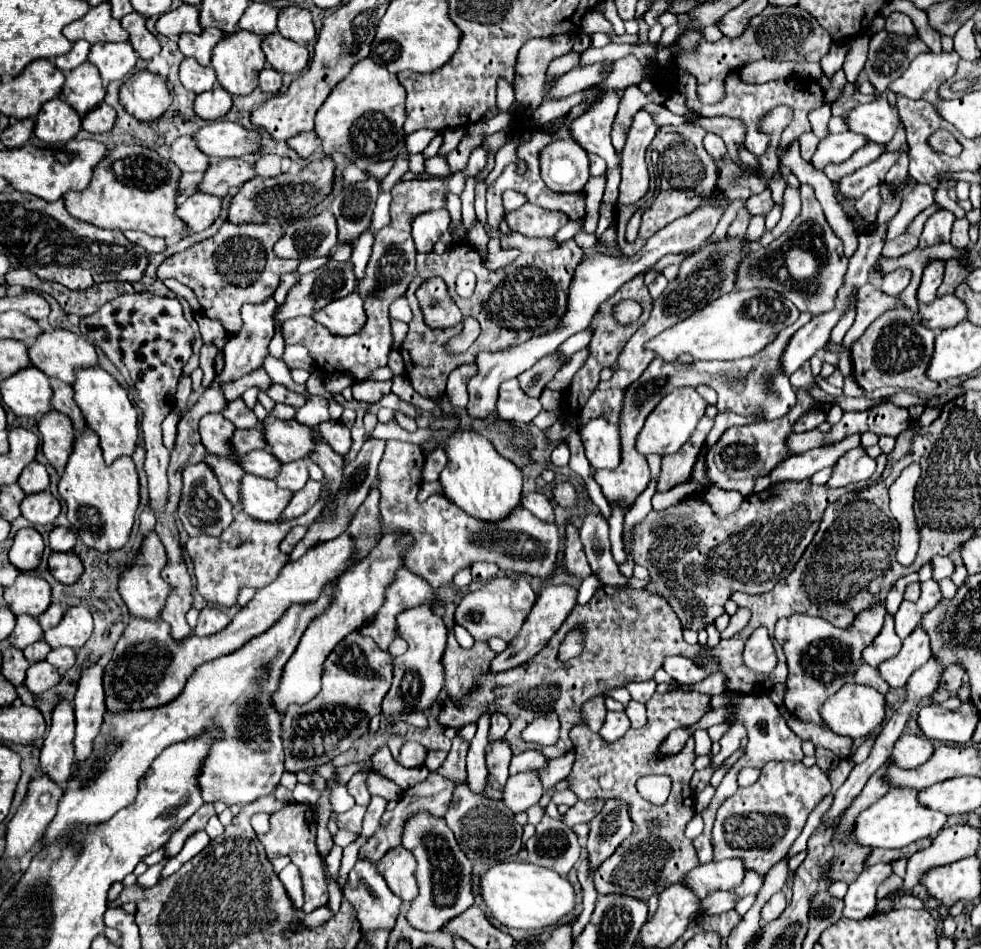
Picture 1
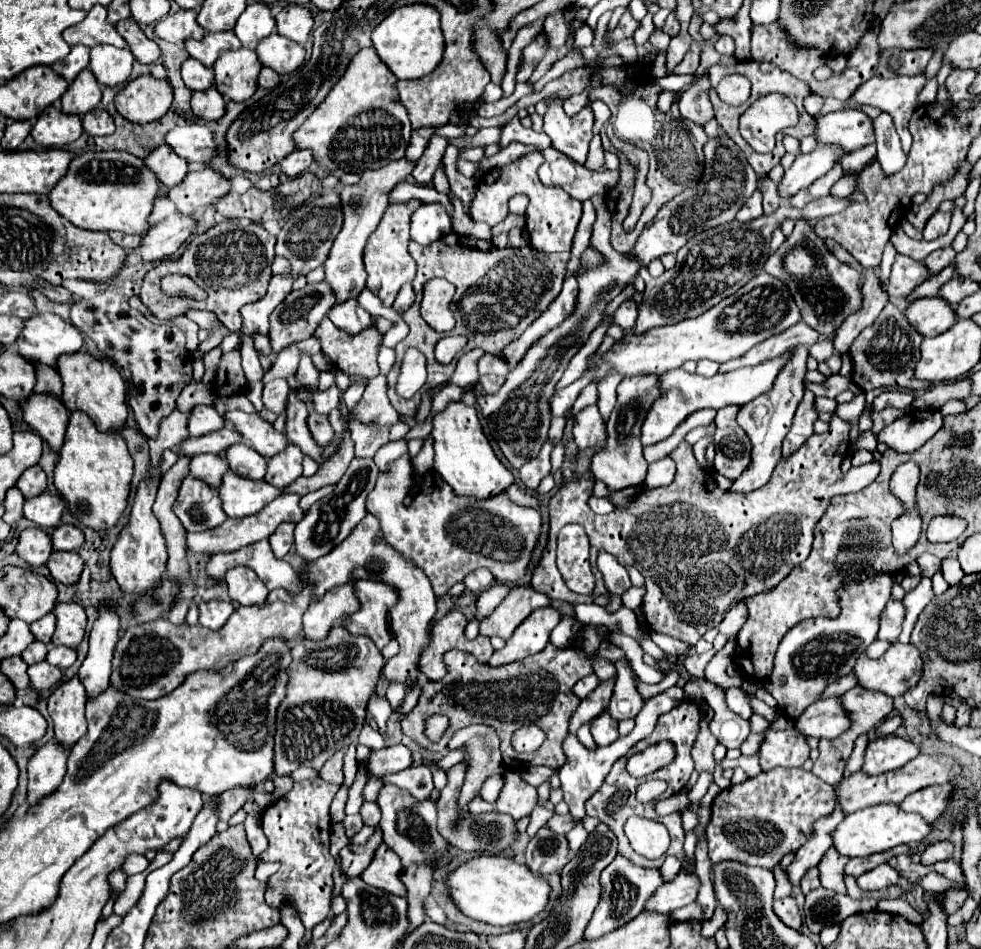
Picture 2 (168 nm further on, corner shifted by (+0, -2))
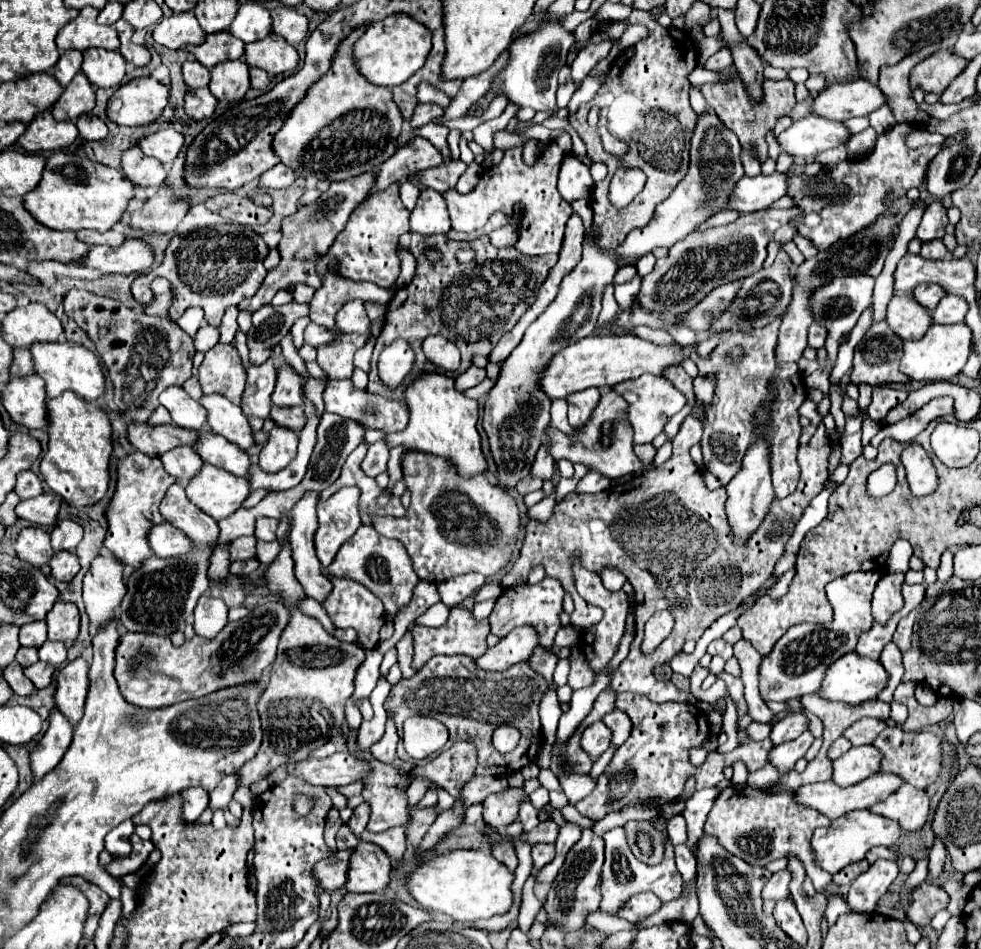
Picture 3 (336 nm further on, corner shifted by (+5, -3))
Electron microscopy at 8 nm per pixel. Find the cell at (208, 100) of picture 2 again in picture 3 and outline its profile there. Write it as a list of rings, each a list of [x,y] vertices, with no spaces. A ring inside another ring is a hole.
[[[207,87],[205,89],[189,89],[185,95],[185,111],[195,121],[211,117],[215,107],[217,107],[217,99],[213,99],[213,95]]]

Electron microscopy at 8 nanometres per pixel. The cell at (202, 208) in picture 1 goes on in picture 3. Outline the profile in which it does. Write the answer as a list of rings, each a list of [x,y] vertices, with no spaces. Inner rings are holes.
[[[127,239],[117,249],[109,245],[91,247],[83,265],[95,267],[101,273],[141,273],[149,271],[155,261],[155,251],[143,239]]]

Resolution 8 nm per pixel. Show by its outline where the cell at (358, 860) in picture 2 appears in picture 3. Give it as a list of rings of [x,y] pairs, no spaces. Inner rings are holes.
[[[345,849],[345,851],[339,851],[333,859],[323,859],[321,863],[317,863],[317,871],[313,873],[317,875],[319,887],[327,891],[341,889],[347,883],[347,869],[349,869],[351,855],[353,855],[353,849]]]

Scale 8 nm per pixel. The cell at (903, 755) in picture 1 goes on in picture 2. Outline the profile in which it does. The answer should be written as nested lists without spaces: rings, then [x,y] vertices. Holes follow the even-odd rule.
[[[882,736],[868,742],[864,752],[862,772],[870,776],[890,772],[904,766],[916,756],[918,756],[918,748],[910,740],[898,736]]]

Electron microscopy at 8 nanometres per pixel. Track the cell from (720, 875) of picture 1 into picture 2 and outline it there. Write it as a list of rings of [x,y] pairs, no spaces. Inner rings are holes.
[[[680,872],[672,882],[662,884],[652,898],[648,898],[644,910],[646,912],[658,912],[658,914],[668,914],[672,910],[678,910],[690,902],[696,900],[700,882],[696,874],[686,874]]]

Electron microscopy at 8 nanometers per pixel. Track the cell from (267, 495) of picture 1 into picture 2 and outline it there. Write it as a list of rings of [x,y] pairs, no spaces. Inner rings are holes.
[[[226,472],[226,476],[218,486],[218,494],[226,516],[242,518],[242,516],[258,514],[268,502],[272,502],[280,494],[280,490],[264,480],[238,478],[238,474]]]

